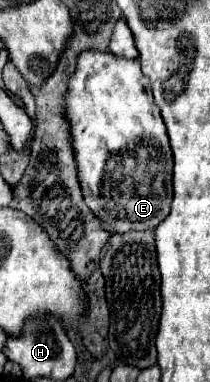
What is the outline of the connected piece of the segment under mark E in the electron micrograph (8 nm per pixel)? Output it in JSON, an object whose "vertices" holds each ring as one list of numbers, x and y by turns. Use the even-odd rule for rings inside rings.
{"vertices":[[93,49,83,51,83,55,79,55,77,71,69,79,65,115,73,127,71,137,75,159,79,165,79,181,83,187,85,203,91,207,95,215,99,215,103,227,109,233,127,233,137,229,155,229,159,223,163,223,163,219,167,219,169,215,173,195,173,157,169,149,165,123,159,115,159,107,153,101,151,83,141,73,141,65,137,61,117,59,111,53,101,53]]}

